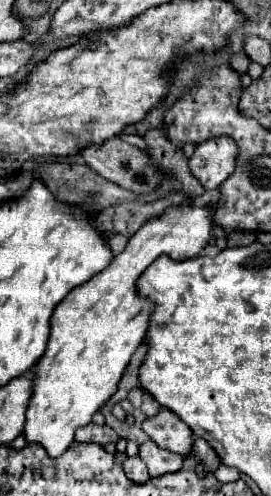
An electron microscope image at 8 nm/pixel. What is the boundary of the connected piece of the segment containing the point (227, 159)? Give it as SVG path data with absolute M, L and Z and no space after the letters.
M218 137L200 143L188 159L190 173L204 189L218 189L234 171L236 147L232 139Z

